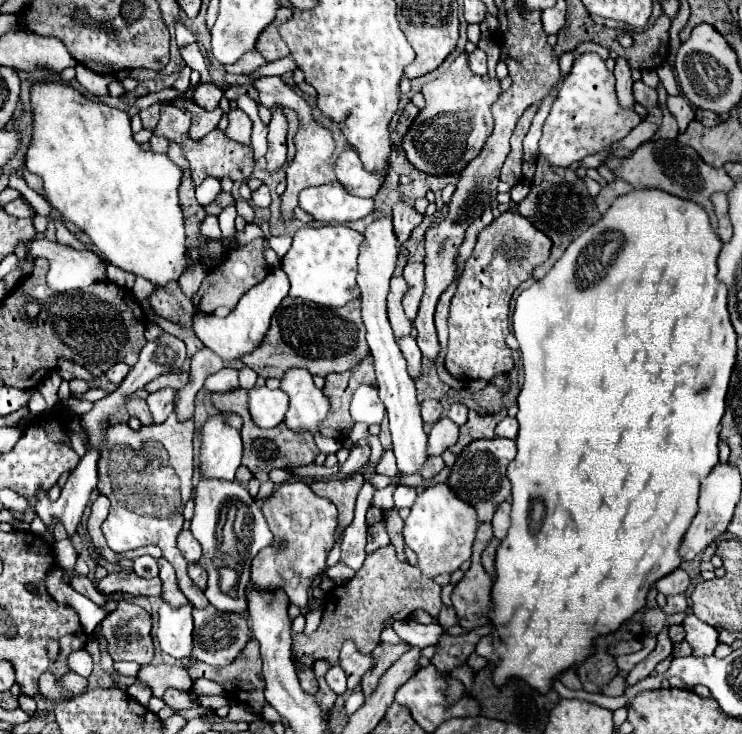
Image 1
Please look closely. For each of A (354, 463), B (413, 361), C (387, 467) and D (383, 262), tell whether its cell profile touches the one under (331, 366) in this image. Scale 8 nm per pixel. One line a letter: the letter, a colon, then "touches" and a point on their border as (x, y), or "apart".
A: apart
B: apart
C: apart
D: touches (364, 326)

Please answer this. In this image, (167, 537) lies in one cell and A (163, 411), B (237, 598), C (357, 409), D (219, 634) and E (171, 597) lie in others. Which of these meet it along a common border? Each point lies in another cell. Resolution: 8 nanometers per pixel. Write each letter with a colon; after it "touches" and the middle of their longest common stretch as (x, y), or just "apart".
A: touches (162, 421)
B: touches (194, 486)
C: apart
D: touches (200, 607)
E: touches (176, 579)

